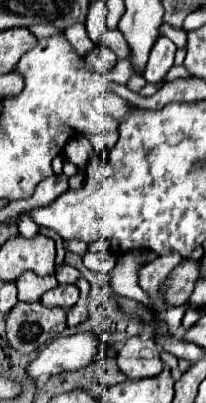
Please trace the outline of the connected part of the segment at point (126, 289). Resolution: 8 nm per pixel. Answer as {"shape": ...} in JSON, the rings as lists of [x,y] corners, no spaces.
{"shape":[[[133,250],[133,252],[125,252],[117,258],[117,264],[111,272],[111,290],[115,294],[133,298],[149,308],[153,308],[153,304],[145,298],[145,292],[139,288],[139,280],[137,274],[141,270],[141,266],[145,266],[147,262],[151,262],[153,258],[157,258],[157,254],[153,254],[151,250]]]}

